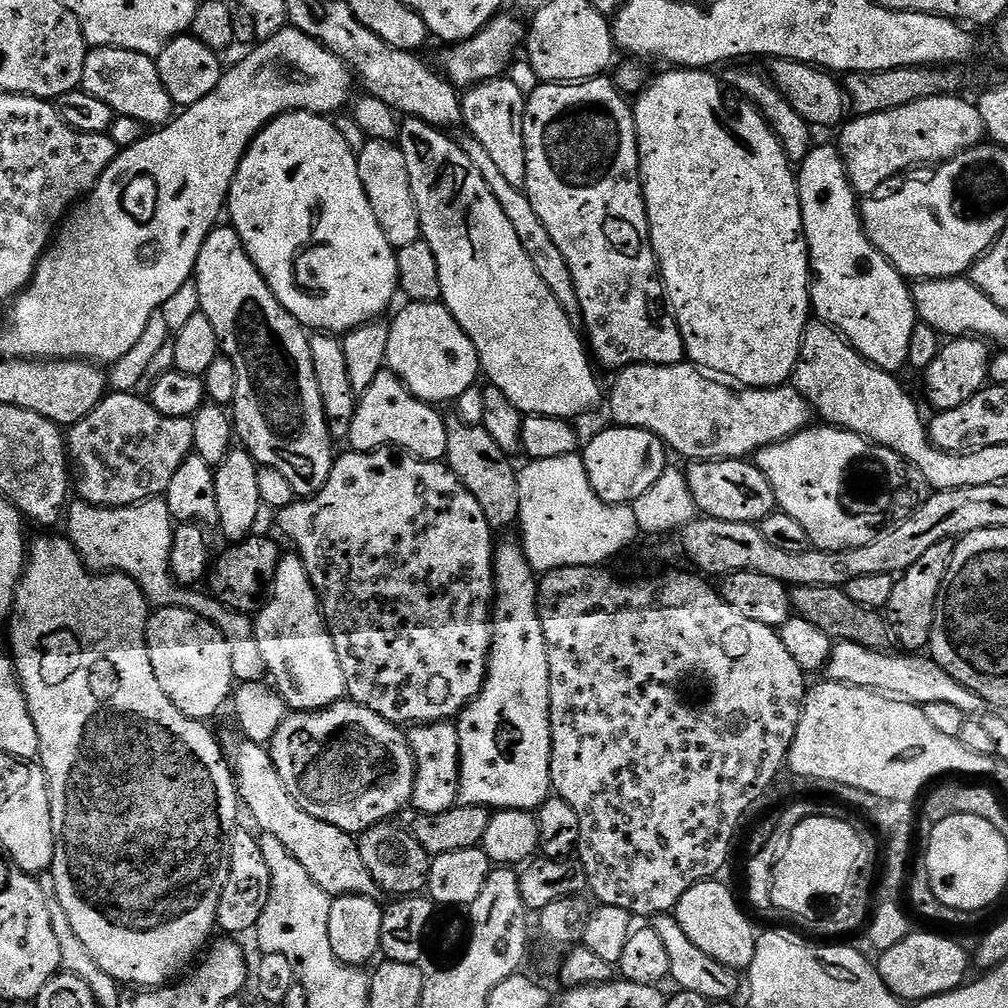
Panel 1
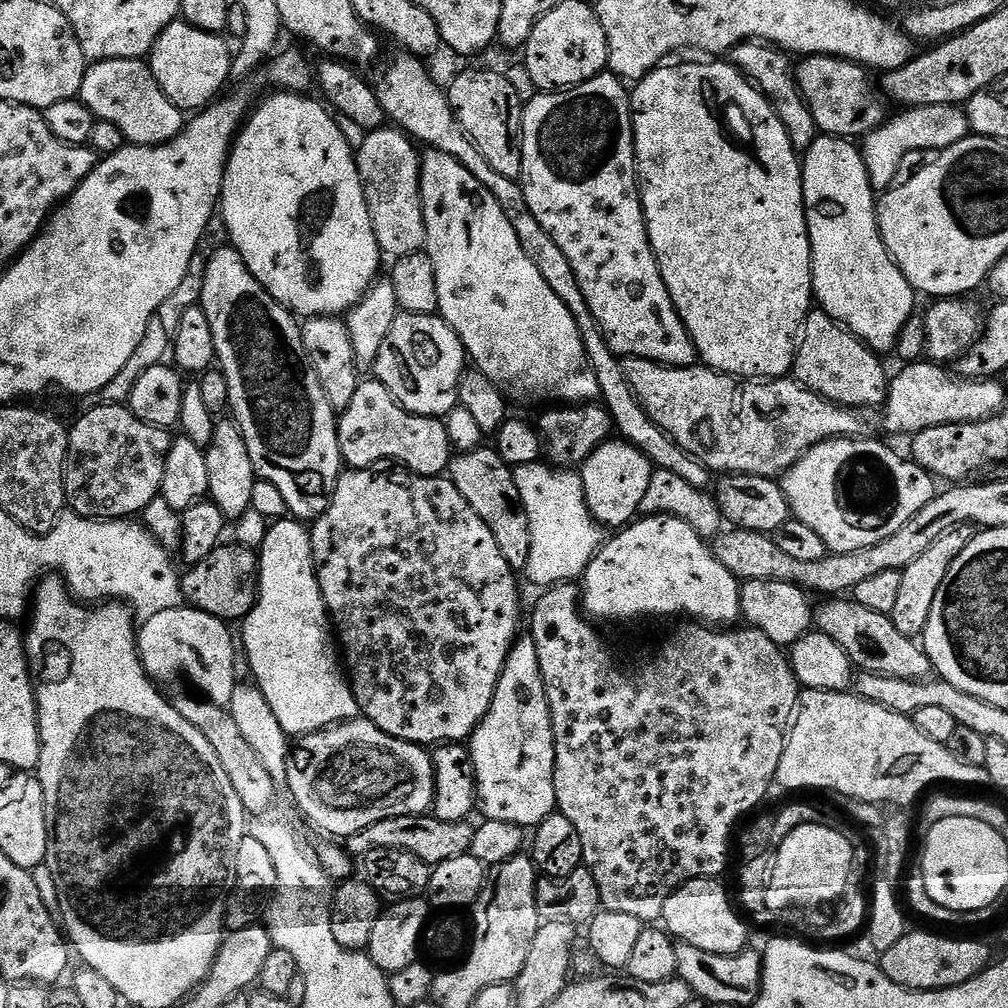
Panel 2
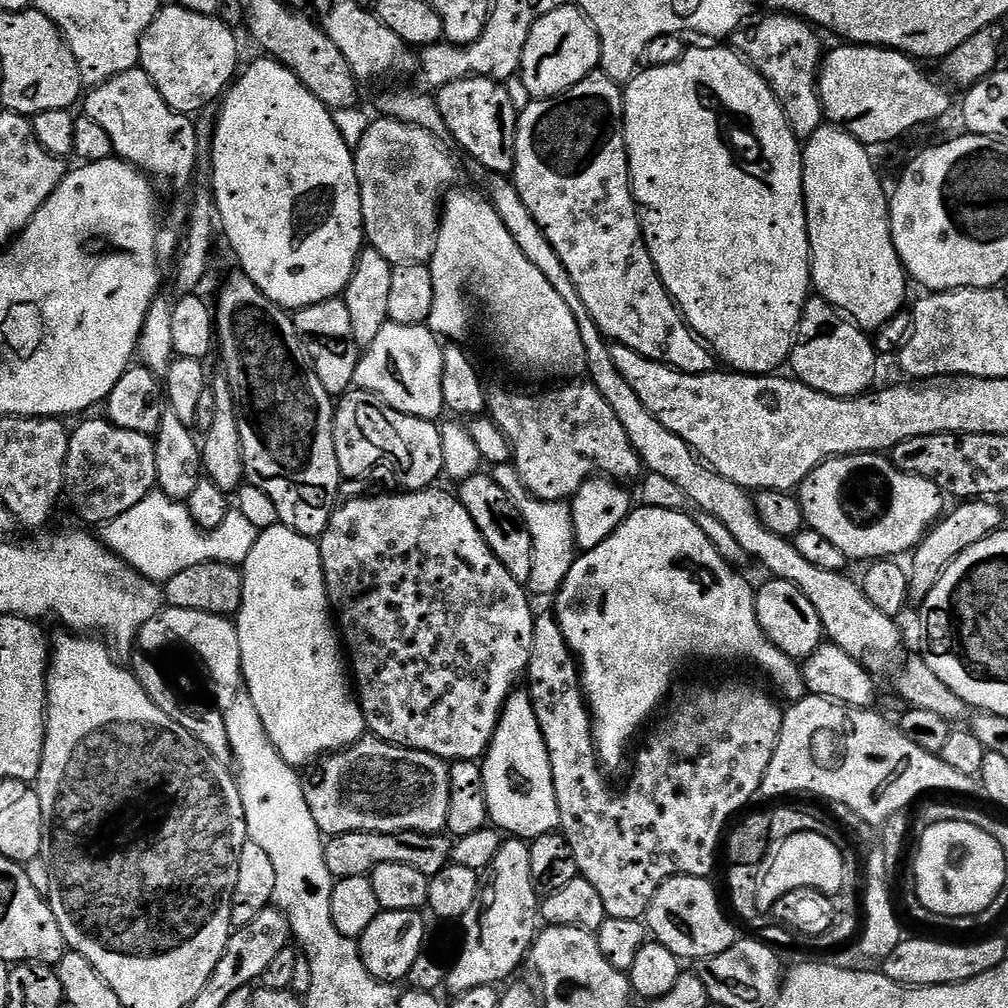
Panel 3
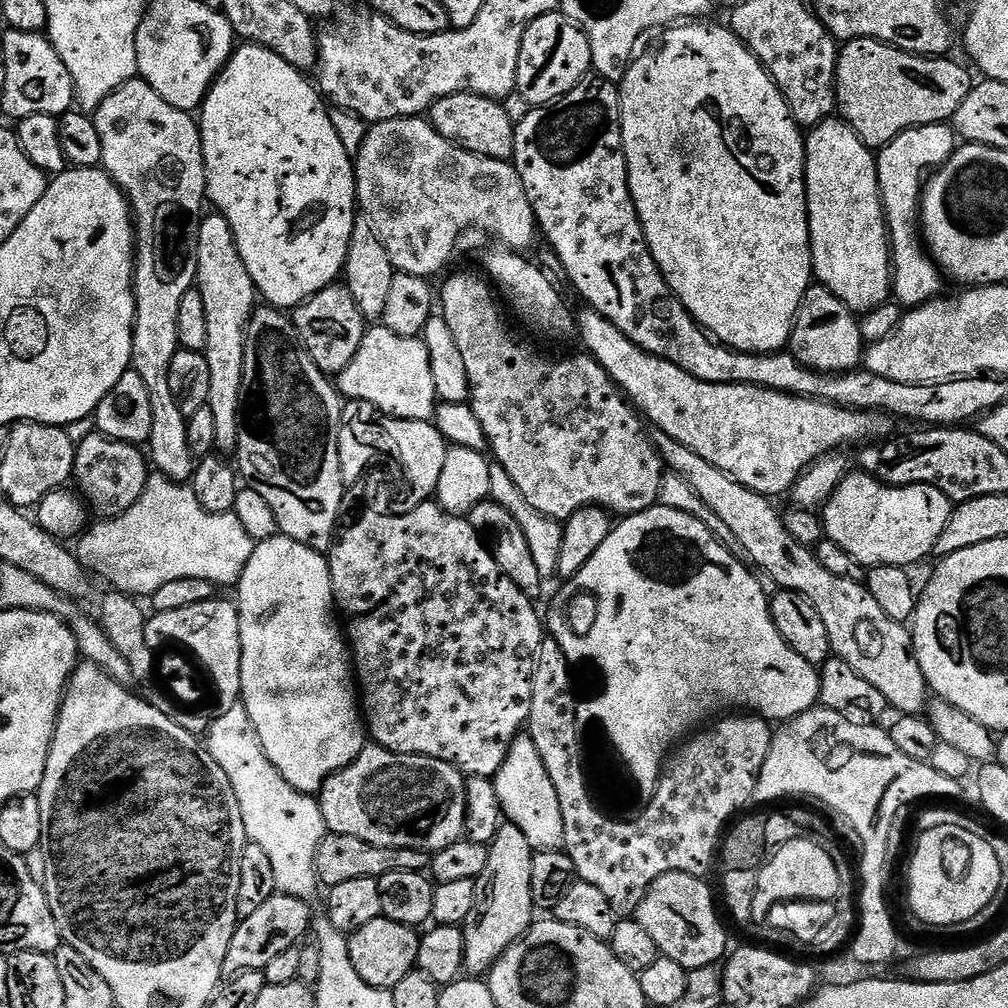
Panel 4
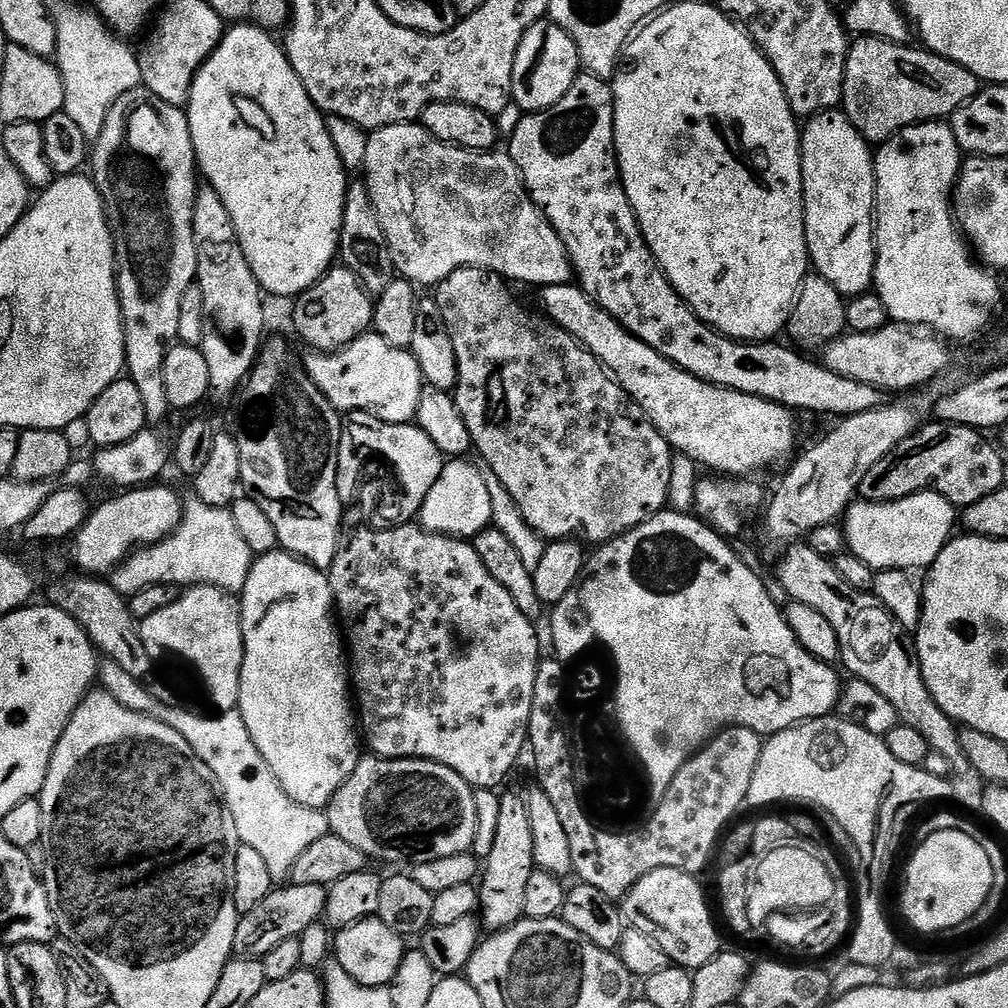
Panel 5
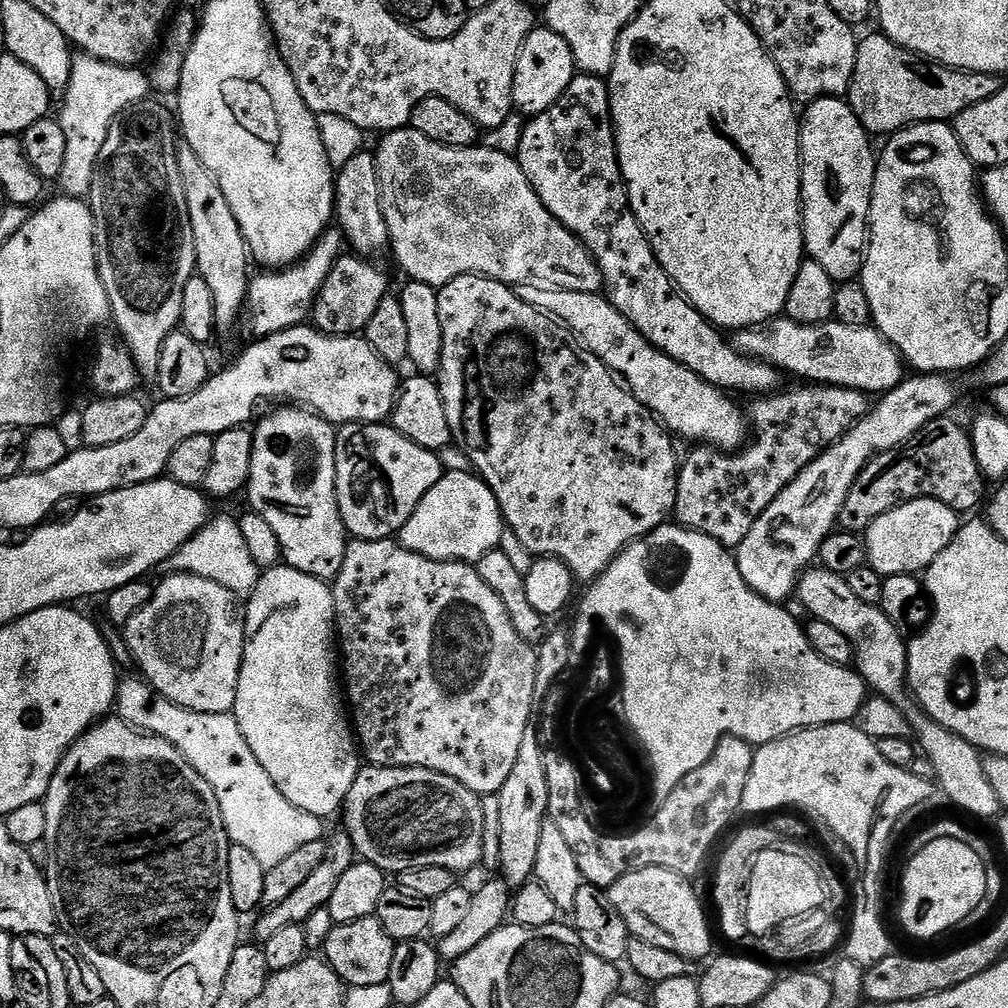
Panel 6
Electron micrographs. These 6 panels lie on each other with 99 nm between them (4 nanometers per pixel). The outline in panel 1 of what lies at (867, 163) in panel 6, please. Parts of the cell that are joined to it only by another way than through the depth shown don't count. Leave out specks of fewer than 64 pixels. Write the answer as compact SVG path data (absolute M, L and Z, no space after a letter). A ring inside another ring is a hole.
M824 144L821 146L813 147L811 154L806 157L801 164L798 165L798 183L800 186L800 209L802 210L802 218L804 219L804 237L808 239L808 255L810 257L810 308L811 311L814 313L815 319L817 321L823 322L831 326L831 328L835 328L839 331L840 335L844 337L845 340L848 341L849 344L852 345L852 349L858 353L859 356L862 358L866 358L871 364L876 368L881 368L882 370L886 370L887 372L896 374L899 373L899 368L902 369L907 365L908 362L908 355L910 354L910 334L914 334L914 326L918 323L918 317L916 314L916 303L912 300L912 293L910 291L910 284L905 277L901 276L900 272L896 269L895 266L889 262L883 256L881 252L874 247L870 241L868 240L868 236L864 233L864 223L860 220L860 204L858 203L858 193L852 189L852 183L848 181L848 171L846 170L846 166L844 165L844 160L840 157L840 149L839 147L833 146L832 148L828 144Z

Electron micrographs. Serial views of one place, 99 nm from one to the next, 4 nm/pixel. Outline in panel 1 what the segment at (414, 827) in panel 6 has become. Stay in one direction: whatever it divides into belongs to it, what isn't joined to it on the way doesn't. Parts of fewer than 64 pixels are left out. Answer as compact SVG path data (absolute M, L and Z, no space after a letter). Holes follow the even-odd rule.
M351 698L339 700L317 712L292 712L285 715L270 745L272 761L286 786L286 794L314 818L330 822L343 832L359 834L393 819L395 812L412 803L416 763L408 745L408 737L397 725L374 714Z

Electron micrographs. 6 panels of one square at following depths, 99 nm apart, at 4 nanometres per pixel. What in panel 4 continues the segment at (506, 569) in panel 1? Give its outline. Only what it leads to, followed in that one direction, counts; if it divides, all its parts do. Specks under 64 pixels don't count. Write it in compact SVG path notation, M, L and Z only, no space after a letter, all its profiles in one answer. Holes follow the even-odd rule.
M531 736L516 737L494 779L503 819L518 826L536 852L561 851L564 846L562 806L558 806L554 782L550 782L550 774L546 774L546 766L542 766L542 754L538 754L538 746L534 746Z

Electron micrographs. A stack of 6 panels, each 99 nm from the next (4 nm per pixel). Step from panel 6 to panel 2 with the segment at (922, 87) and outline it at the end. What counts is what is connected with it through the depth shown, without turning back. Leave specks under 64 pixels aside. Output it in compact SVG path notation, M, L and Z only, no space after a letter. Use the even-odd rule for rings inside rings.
M806 56L795 65L795 69L800 94L810 106L810 114L814 114L814 122L823 135L863 138L884 123L885 101L874 80L868 77L871 76L869 69L863 64L837 56Z

